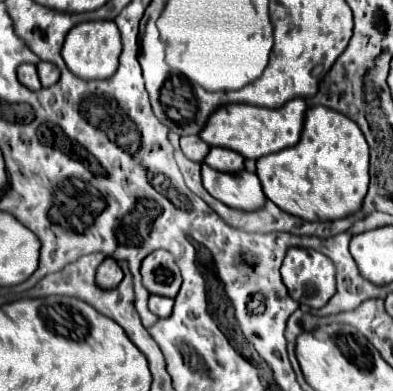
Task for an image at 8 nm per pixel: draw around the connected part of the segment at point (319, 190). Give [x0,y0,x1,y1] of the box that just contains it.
[257,106,369,222]

